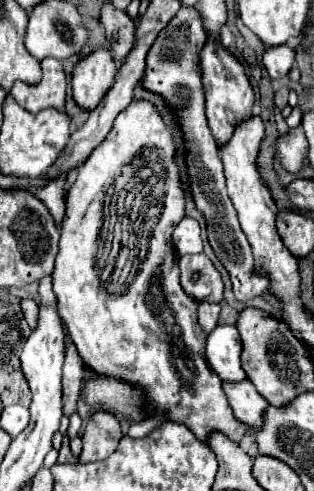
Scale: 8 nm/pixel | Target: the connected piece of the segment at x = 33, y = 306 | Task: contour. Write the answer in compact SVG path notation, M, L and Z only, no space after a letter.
M23 300L21 302L21 308L23 308L23 316L25 316L25 320L29 322L29 326L31 328L35 328L35 322L37 322L37 302L35 300Z

